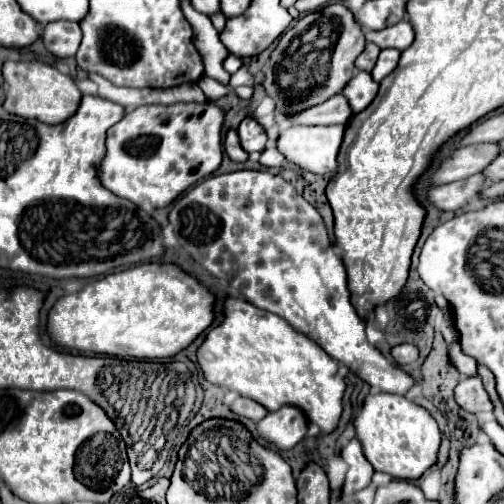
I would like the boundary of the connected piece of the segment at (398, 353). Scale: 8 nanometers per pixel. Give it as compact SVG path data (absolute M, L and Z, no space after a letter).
M398 345L398 347L392 347L392 357L398 365L408 365L408 363L414 363L418 359L418 349L414 345Z

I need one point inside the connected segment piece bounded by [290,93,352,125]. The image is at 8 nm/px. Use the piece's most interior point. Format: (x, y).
(336, 110)

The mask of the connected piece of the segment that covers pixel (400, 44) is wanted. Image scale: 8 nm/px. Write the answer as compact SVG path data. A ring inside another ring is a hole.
M402 19L400 23L396 23L392 27L386 27L382 31L366 31L364 35L366 35L366 41L378 45L380 49L392 47L392 49L404 51L414 41L412 25L406 19Z

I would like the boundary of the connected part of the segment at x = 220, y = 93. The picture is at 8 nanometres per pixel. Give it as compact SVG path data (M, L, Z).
M203 76L197 83L210 101L216 101L227 94L227 88L210 77Z

